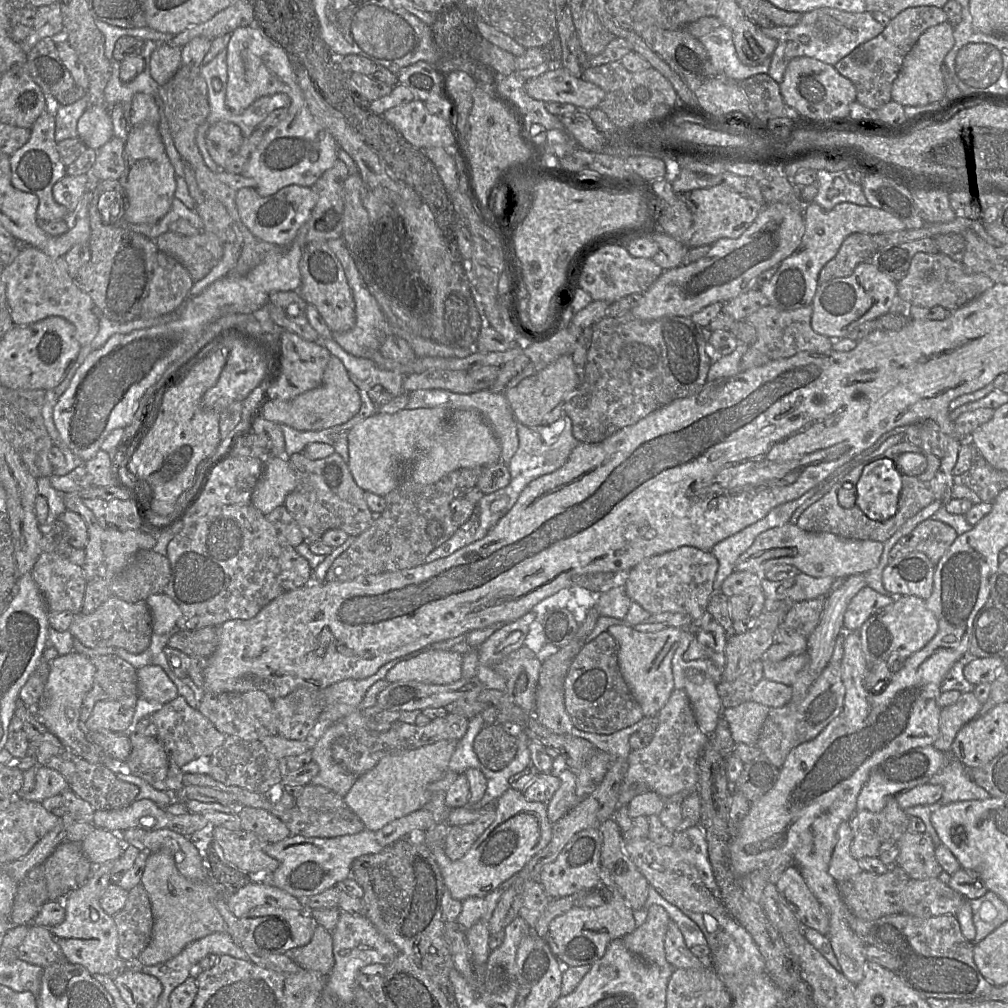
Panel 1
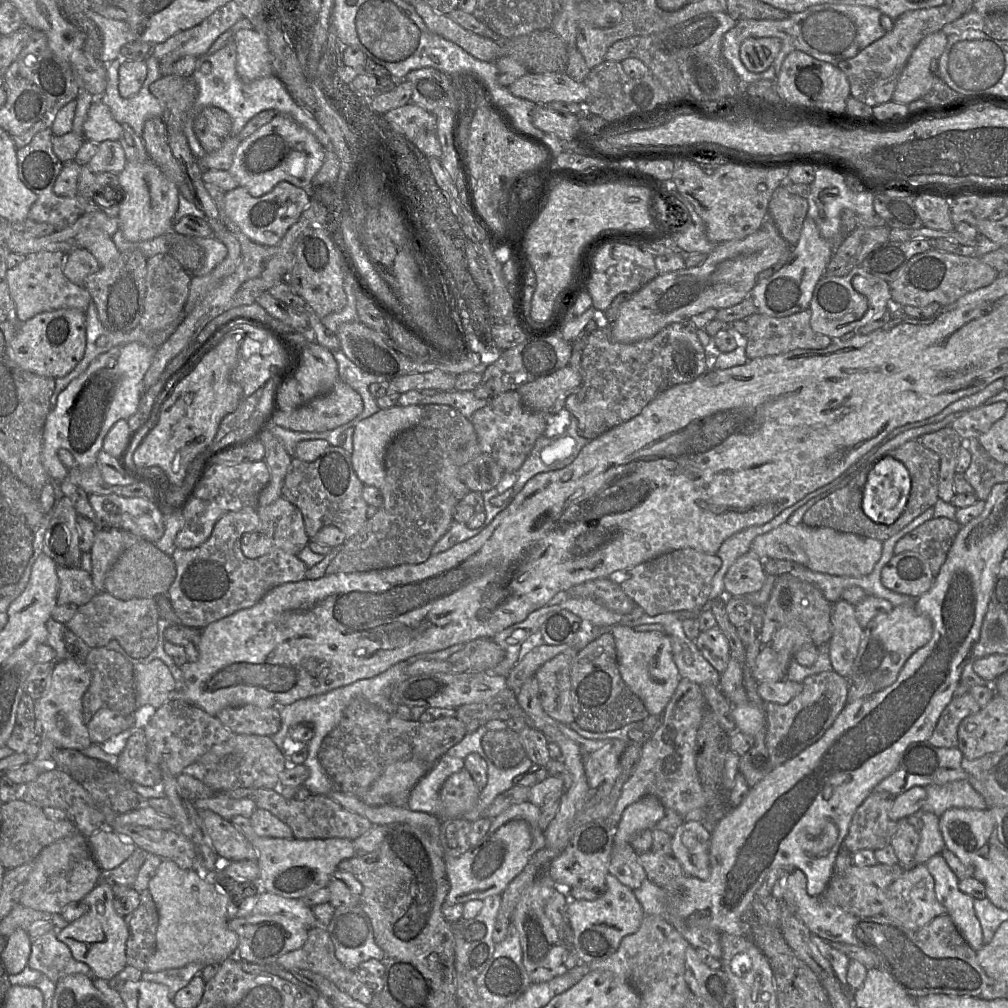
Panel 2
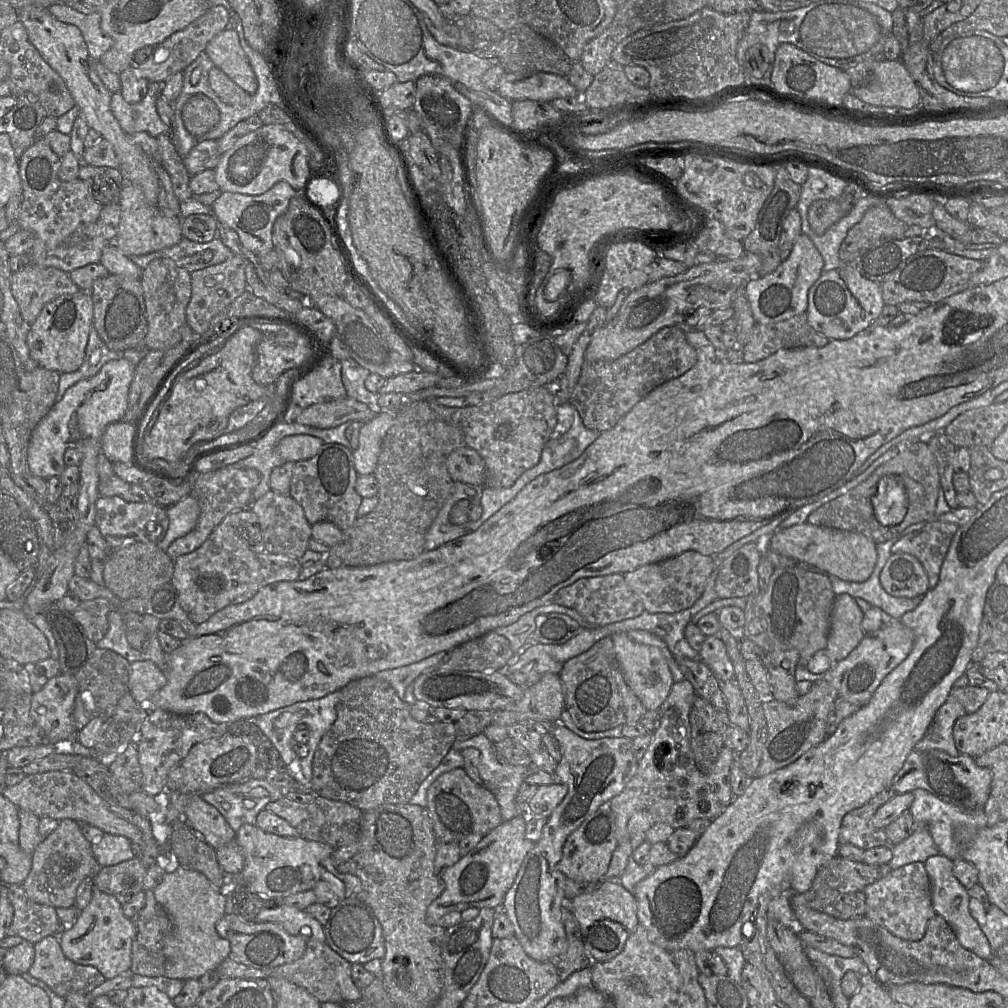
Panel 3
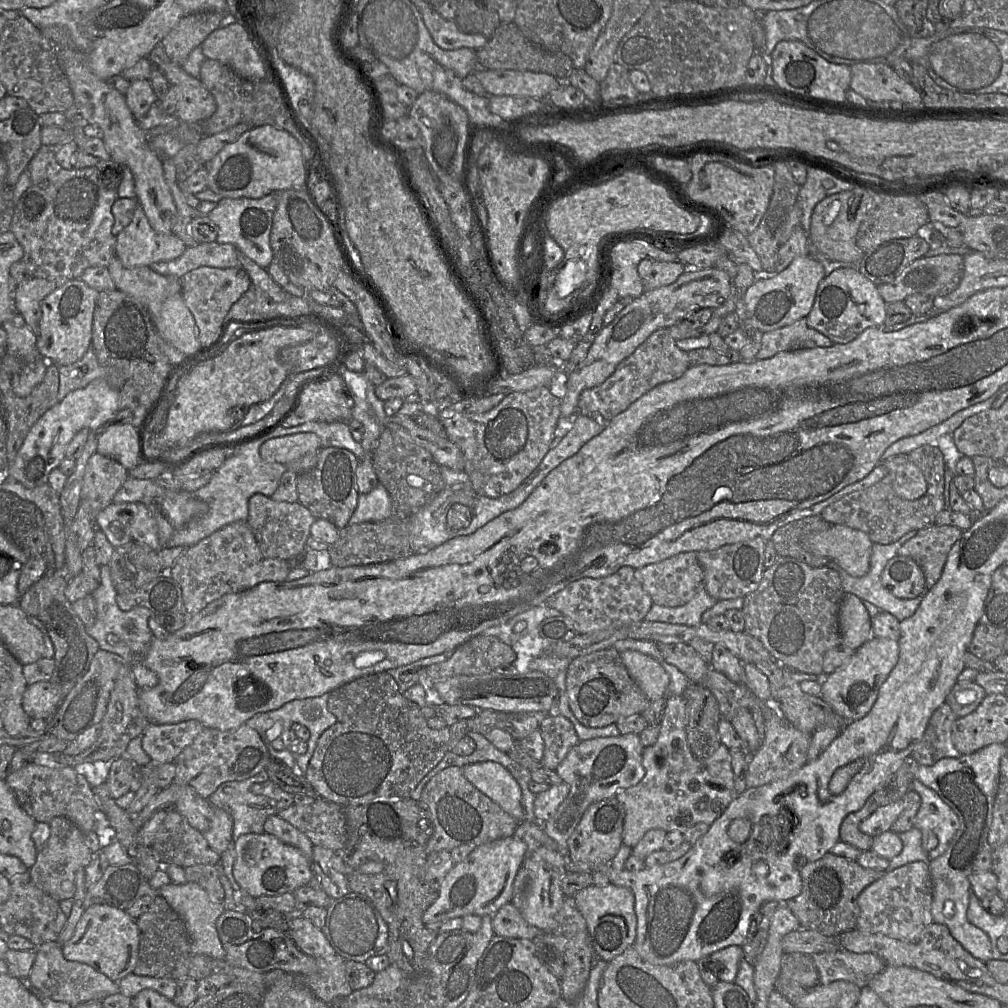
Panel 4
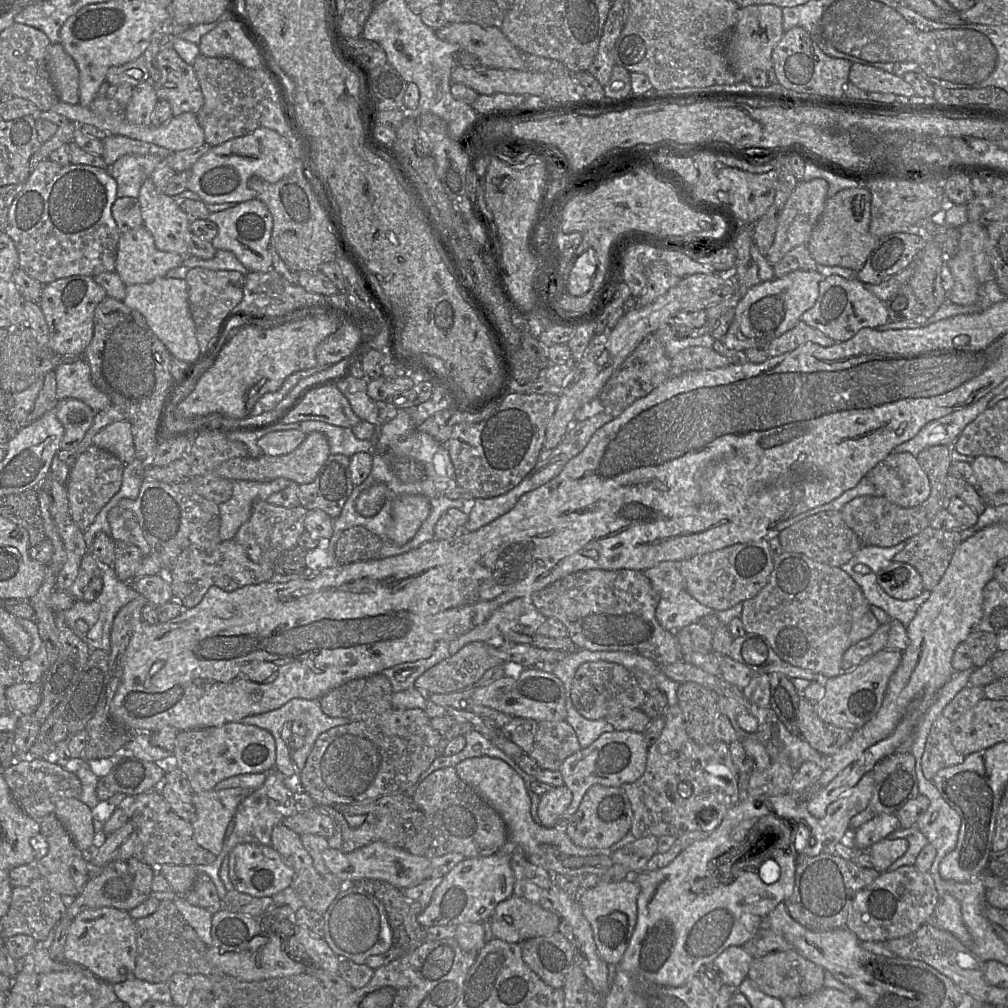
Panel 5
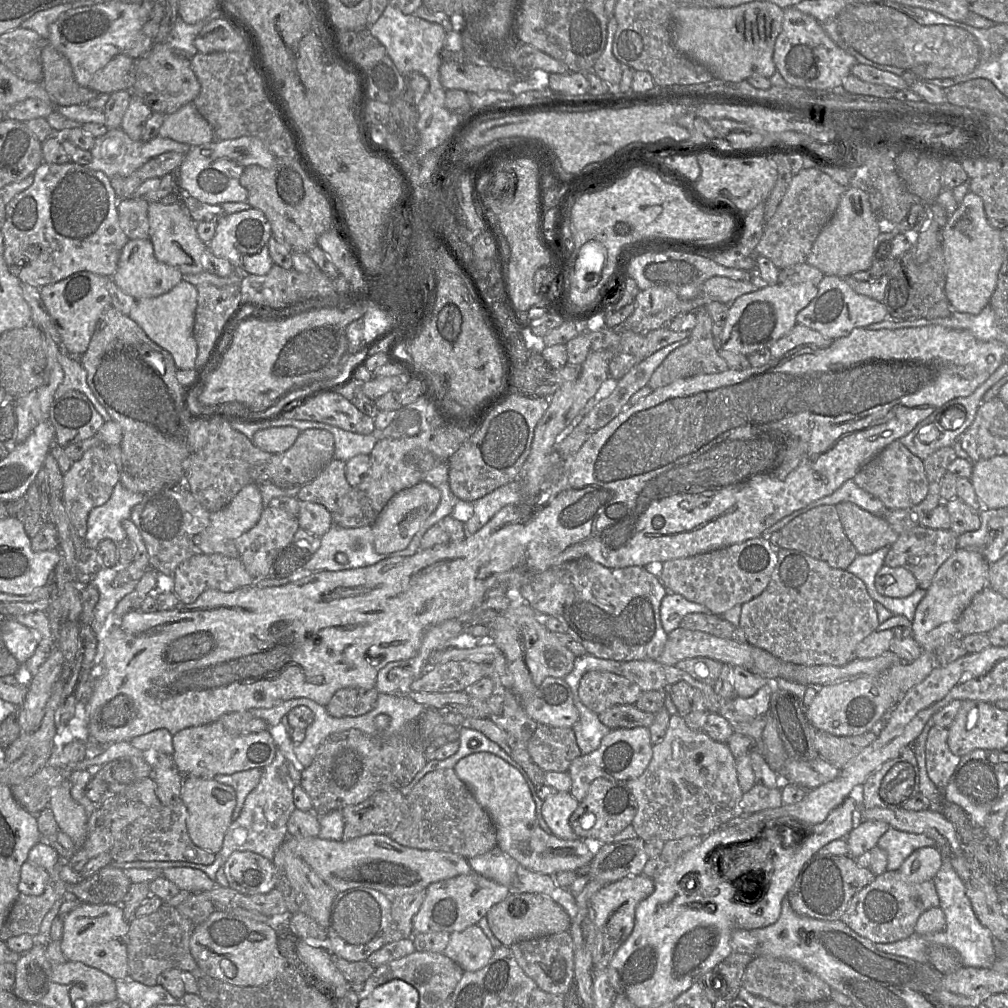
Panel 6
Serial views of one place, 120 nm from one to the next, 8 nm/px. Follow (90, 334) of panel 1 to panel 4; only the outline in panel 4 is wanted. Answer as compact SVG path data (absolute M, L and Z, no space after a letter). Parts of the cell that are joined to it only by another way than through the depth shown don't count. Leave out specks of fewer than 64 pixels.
M32 277L17 284L14 289L13 300L15 308L22 315L36 337L41 319L41 302L62 284L44 278Z

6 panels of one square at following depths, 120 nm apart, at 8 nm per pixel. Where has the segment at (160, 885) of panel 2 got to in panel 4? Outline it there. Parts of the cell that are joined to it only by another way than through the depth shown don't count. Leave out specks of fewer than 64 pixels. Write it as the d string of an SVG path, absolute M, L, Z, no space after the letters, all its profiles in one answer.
M187 881L184 884L169 883L162 886L158 891L159 895L165 898L173 910L183 919L191 939L192 952L218 960L225 959L226 953L216 929L216 920L225 911L224 905L210 900L207 892L195 882Z

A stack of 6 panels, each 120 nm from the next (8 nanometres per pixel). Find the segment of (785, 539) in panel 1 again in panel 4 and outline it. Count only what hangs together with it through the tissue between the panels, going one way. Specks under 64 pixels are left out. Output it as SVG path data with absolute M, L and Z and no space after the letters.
M831 525L825 531L803 536L805 550L829 558L853 577L868 573L872 545L866 533L844 525Z

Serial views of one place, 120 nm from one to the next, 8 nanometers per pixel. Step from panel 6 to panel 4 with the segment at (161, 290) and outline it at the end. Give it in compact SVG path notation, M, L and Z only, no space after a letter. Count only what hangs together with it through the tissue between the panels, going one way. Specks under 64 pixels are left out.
M139 204L131 223L116 237L115 256L127 268L150 267L153 263L180 257L186 248L173 233L155 231Z

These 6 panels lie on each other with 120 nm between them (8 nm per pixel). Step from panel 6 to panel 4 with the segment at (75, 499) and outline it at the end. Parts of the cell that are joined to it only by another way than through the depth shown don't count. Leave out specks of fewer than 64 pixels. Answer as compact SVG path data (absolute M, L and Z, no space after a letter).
M95 452L86 465L80 498L87 501L94 518L113 503L113 497L128 478L128 470L116 460Z

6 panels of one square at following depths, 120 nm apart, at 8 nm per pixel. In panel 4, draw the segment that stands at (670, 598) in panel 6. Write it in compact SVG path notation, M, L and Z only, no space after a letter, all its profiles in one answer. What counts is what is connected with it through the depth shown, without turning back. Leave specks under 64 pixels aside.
M701 584L686 604L679 607L664 607L652 604L645 616L645 621L679 624L685 626L698 626L701 623L702 614L716 604L717 600L711 597Z

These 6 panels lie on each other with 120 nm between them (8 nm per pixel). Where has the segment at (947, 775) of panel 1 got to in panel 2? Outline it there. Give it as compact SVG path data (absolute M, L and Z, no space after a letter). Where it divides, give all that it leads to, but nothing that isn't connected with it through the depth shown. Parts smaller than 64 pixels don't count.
M967 780L953 781L944 785L930 785L924 788L927 799L921 810L931 812L938 817L950 808L977 810L988 808L985 799Z

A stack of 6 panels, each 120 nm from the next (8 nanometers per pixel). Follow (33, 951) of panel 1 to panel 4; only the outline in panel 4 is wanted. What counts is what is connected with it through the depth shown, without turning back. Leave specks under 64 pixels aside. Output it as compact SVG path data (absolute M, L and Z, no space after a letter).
M57 941L42 943L35 948L35 954L35 961L28 976L29 982L54 1001L67 1002L75 1007L88 1001L102 1001L107 996L120 992L117 982L88 964L66 960L62 954L62 946Z

